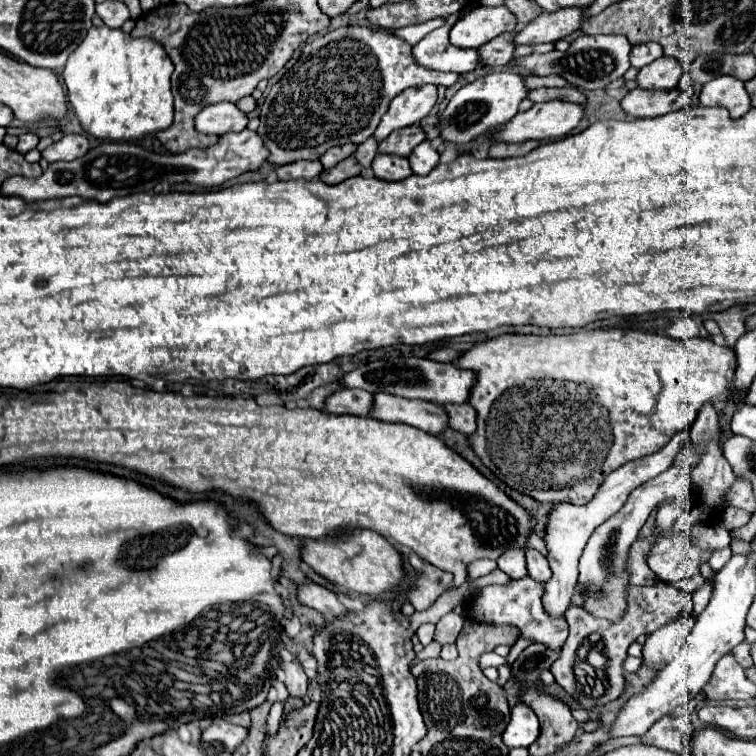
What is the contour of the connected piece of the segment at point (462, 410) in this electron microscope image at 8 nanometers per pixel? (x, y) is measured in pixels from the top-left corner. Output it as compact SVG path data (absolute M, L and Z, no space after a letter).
M445 404L443 406L449 412L449 426L463 432L463 434L475 434L477 430L477 412L469 404L457 406L457 404Z

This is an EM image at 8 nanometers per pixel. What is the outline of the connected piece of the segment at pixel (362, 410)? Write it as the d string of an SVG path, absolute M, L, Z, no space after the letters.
M343 388L327 398L325 410L331 414L367 416L373 410L373 394L357 388Z

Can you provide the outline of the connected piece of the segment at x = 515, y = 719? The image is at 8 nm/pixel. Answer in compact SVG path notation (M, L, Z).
M517 702L511 708L511 720L503 732L503 742L509 748L529 748L537 738L539 722L535 712L525 702Z

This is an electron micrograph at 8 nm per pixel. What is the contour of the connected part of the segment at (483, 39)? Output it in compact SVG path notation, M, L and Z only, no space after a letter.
M479 6L455 22L449 38L459 48L481 48L495 36L515 30L515 26L517 18L505 6Z

